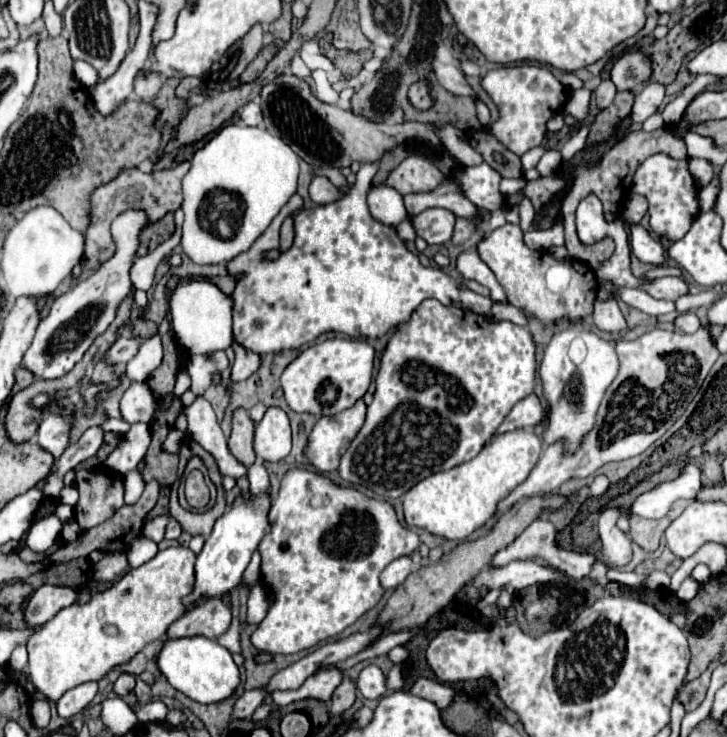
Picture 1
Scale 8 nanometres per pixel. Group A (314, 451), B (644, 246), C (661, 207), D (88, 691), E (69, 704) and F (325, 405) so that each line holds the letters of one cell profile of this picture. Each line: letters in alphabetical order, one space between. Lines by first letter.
A
B
C
D E
F

